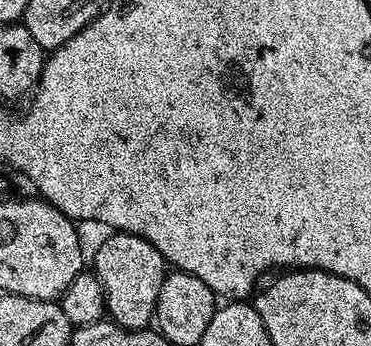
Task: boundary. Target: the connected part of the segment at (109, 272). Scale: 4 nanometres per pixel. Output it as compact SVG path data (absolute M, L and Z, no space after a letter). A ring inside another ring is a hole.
M111 232L108 235L95 254L95 266L93 266L93 273L101 280L101 288L105 292L106 313L125 330L148 329L155 317L157 296L161 292L161 284L168 276L169 264L163 259L161 252L141 236L122 232Z

